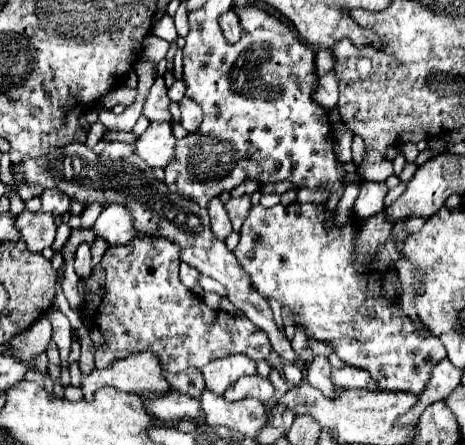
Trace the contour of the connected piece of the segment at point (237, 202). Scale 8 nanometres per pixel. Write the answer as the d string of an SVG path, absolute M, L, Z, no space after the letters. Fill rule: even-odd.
M245 194L245 196L239 196L239 198L231 198L225 208L227 208L227 214L229 214L229 220L233 224L233 230L239 232L247 212L249 212L249 206L251 206L251 198Z

